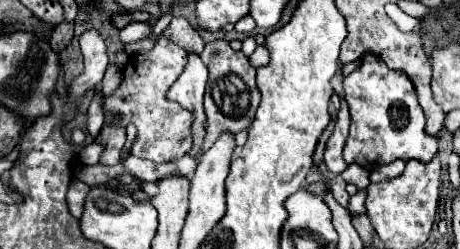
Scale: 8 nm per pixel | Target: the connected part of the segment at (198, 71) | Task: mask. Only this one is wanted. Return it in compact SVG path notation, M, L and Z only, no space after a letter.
M189 53L183 73L179 75L179 79L173 83L173 87L167 93L171 101L177 101L179 105L183 105L185 109L193 113L195 121L193 121L193 151L191 153L199 151L199 145L203 141L203 131L205 131L203 127L205 83L207 83L207 67L203 65L197 53Z

